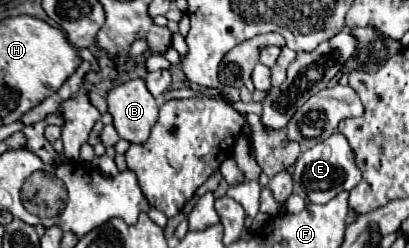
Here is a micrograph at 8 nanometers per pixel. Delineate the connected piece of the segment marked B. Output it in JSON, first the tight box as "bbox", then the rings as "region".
{"bbox":[106,78,158,144],"region":[[[136,78],[112,88],[106,100],[120,138],[130,144],[144,144],[158,118],[158,104],[144,80]]]}

